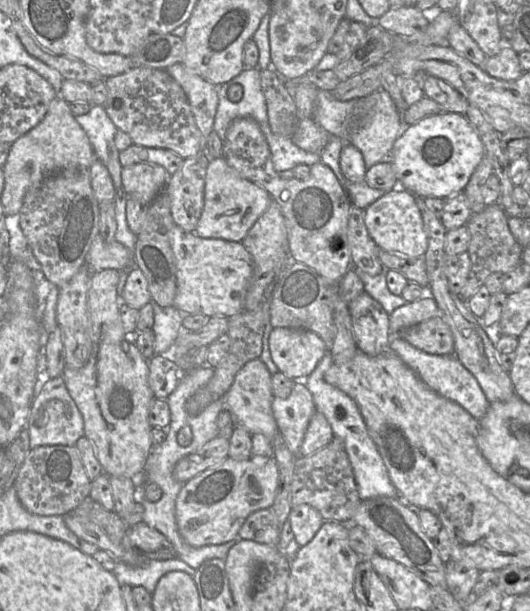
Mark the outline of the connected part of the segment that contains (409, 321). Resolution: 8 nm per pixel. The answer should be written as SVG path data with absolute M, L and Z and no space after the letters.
M428 294L414 302L407 302L389 314L391 339L407 328L440 315L441 312L436 301Z

